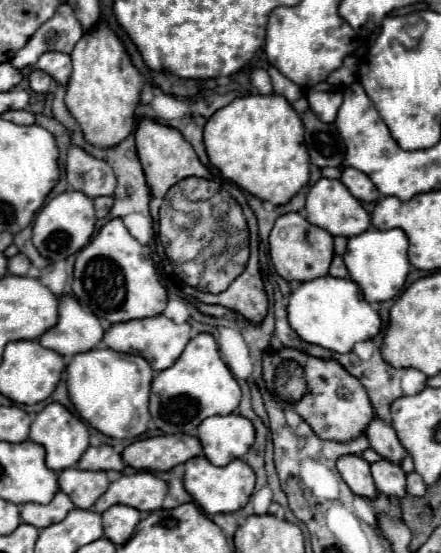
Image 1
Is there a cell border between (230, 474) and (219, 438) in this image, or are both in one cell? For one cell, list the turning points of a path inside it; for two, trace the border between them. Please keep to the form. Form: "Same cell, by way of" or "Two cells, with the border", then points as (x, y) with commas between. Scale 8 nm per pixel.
Two cells, with the border (202, 454), (213, 465), (218, 465), (219, 467), (228, 465), (233, 459), (245, 458)

